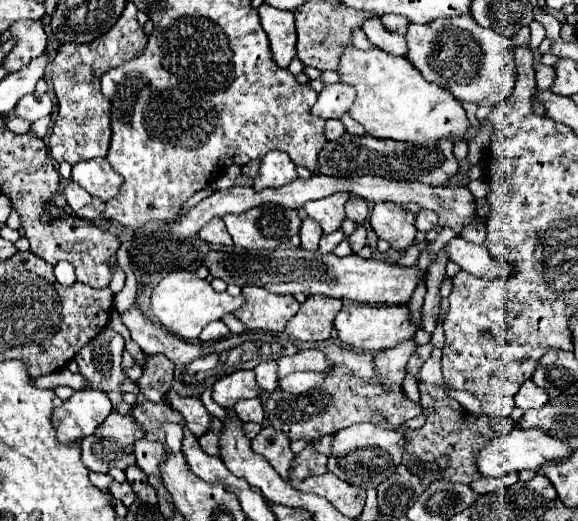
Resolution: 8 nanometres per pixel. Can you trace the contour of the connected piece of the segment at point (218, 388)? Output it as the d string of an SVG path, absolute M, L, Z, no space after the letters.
M236 371L218 379L212 387L212 399L224 409L232 409L234 403L242 397L258 397L260 393L262 391L254 381L252 371Z

